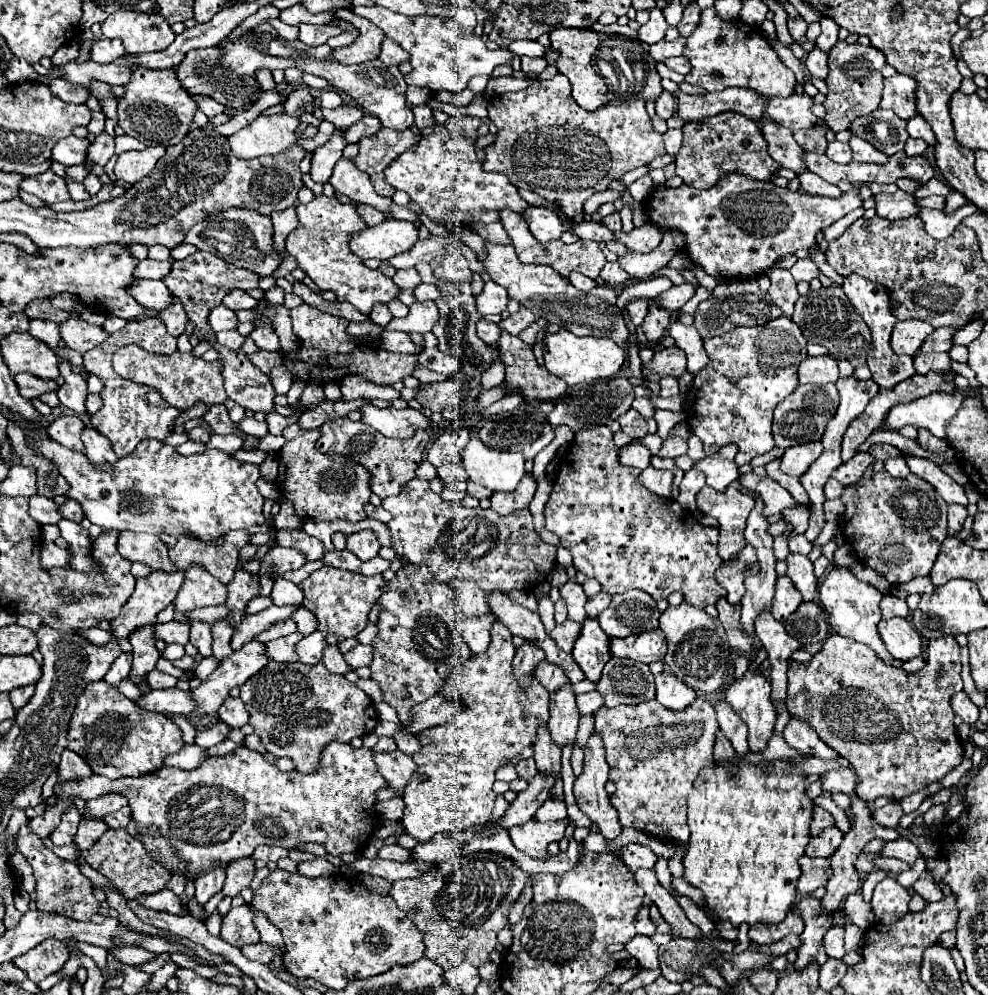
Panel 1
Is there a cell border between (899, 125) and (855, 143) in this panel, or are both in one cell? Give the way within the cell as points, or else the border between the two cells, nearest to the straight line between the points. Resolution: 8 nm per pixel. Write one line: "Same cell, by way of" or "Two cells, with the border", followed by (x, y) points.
Two cells, with the border (853, 135), (869, 142), (876, 150), (884, 152), (889, 157)

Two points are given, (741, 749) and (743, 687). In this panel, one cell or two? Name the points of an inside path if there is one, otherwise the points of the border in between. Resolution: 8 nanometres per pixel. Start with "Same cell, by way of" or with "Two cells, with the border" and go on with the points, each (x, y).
Two cells, with the border (724, 697), (725, 701), (733, 708), (733, 711), (736, 711), (746, 723), (750, 751)

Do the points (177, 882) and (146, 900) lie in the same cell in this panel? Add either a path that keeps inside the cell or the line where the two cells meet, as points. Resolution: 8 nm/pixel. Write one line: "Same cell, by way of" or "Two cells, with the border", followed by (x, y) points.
Two cells, with the border (166, 887), (168, 890), (172, 890), (181, 899), (182, 905), (184, 906), (187, 915)

